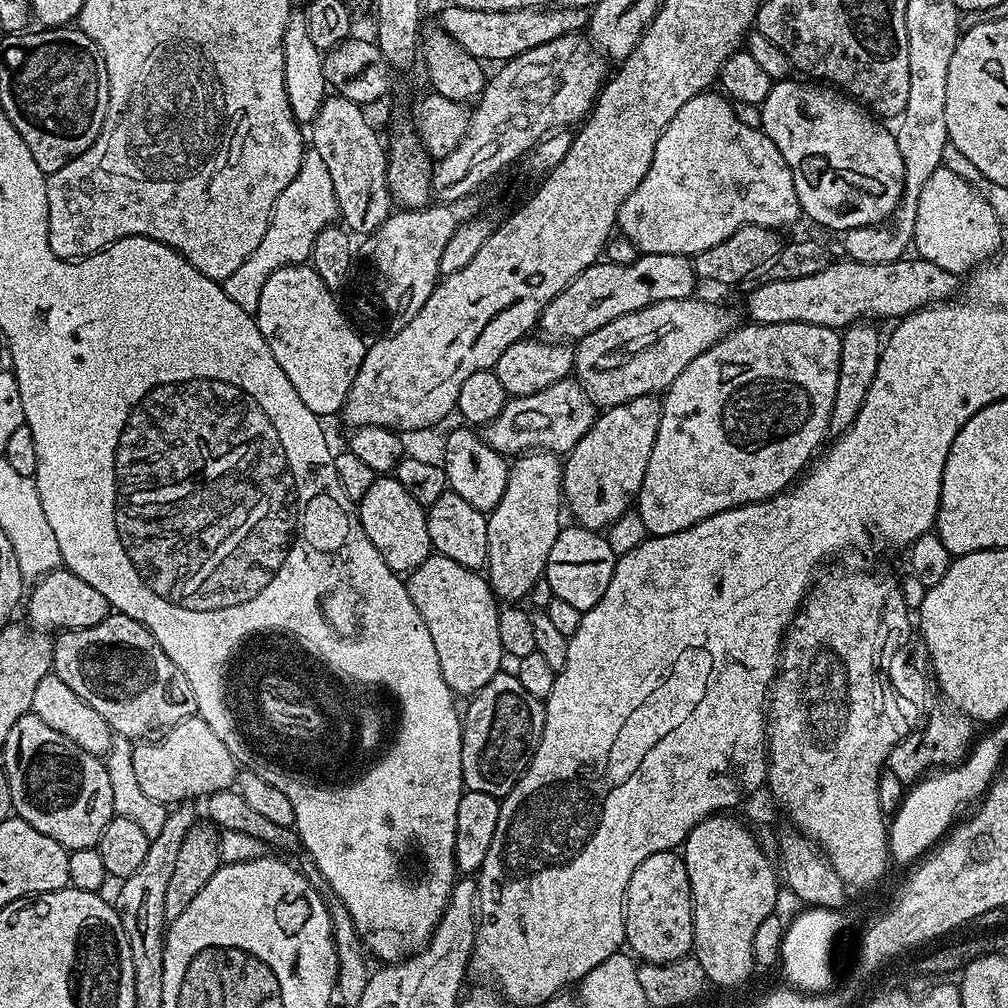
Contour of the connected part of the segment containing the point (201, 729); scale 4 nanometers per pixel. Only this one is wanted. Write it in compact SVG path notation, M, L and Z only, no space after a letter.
M195 714L179 720L159 738L137 743L133 750L133 762L135 777L143 793L167 806L196 798L192 796L207 798L213 792L232 788L238 780L238 765L230 750L226 750L226 742L222 742L222 738L206 726L204 719Z

